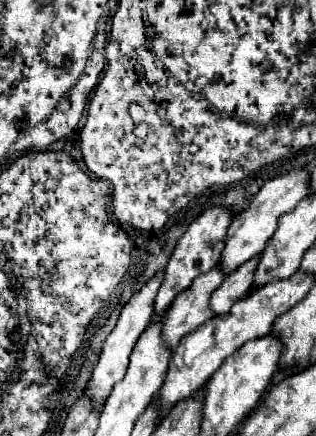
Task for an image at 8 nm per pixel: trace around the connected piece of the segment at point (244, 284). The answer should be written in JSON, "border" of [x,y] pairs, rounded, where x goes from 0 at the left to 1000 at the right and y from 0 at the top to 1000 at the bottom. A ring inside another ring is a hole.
{"border":[[[823,585],[797,589],[797,599],[778,599],[772,608],[759,608],[741,626],[728,626],[715,635],[715,644],[671,672],[671,690],[665,690],[671,713],[684,713],[690,722],[703,722],[747,690],[759,690],[766,681],[778,681],[797,667],[804,622],[816,612],[816,599],[823,599]]]}

